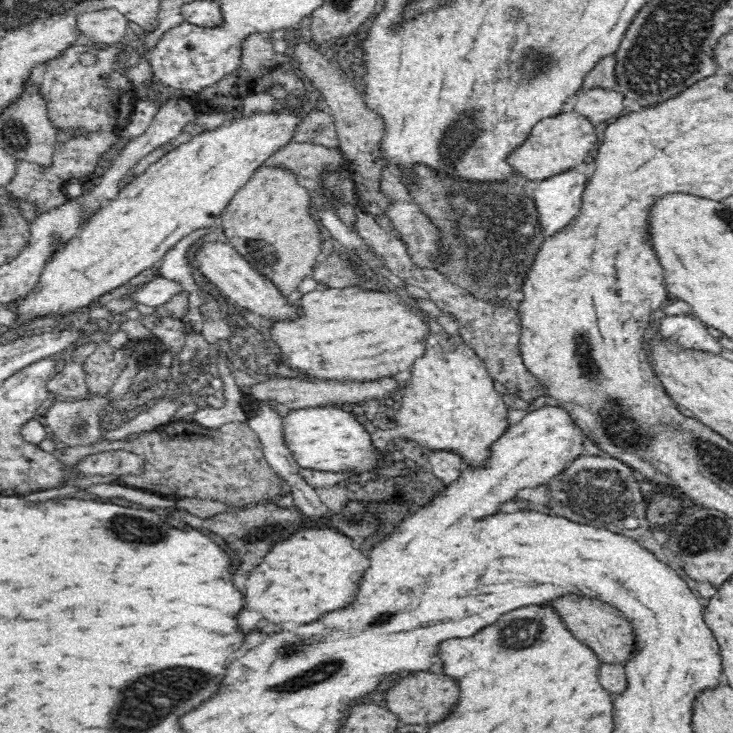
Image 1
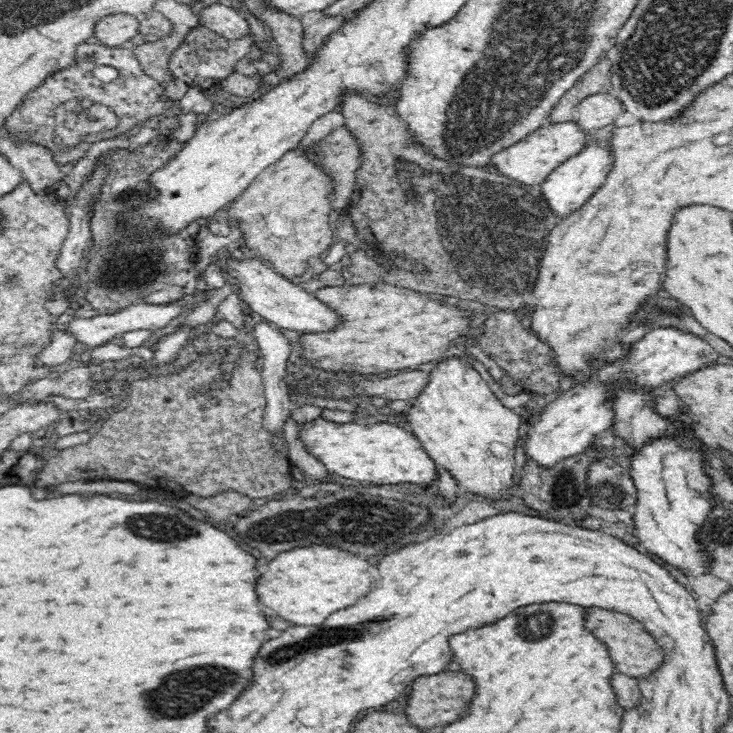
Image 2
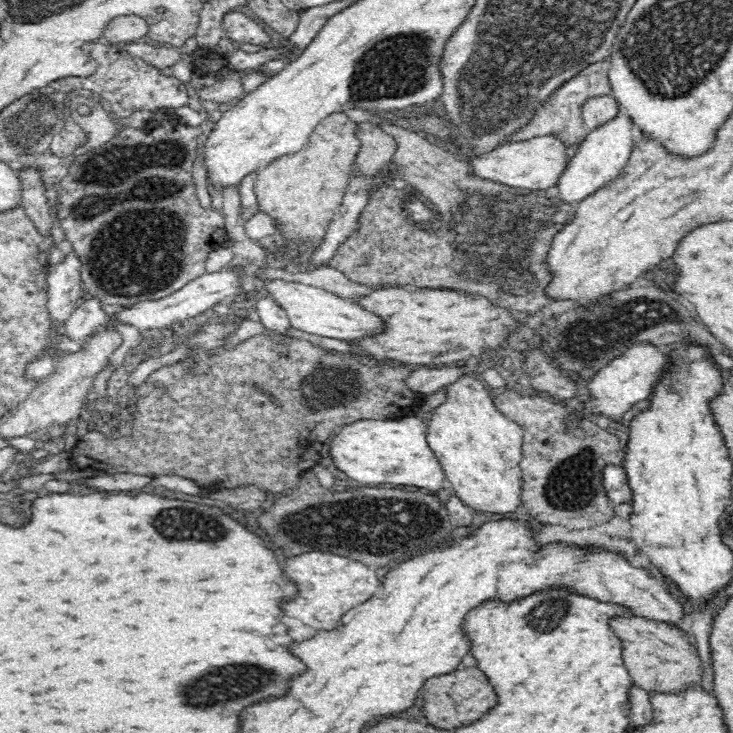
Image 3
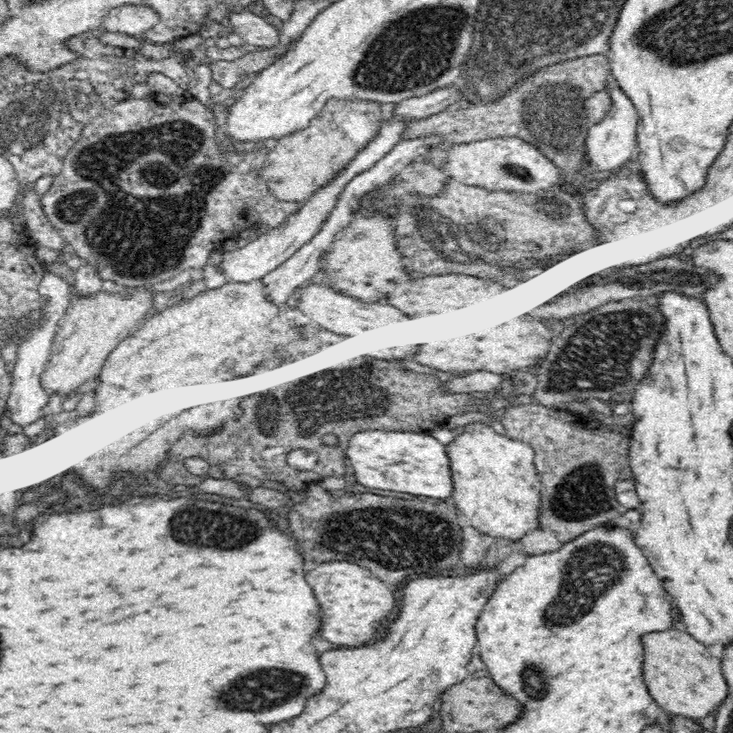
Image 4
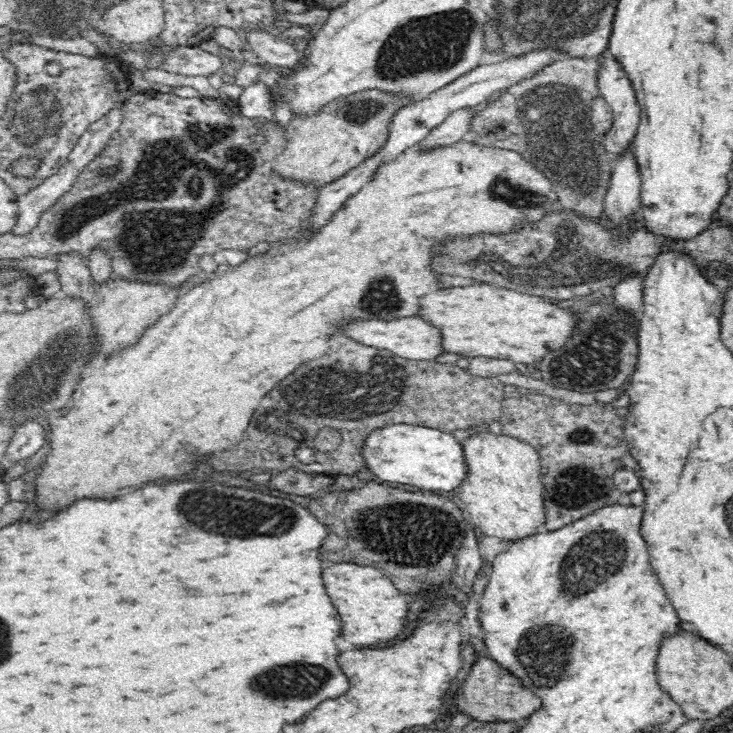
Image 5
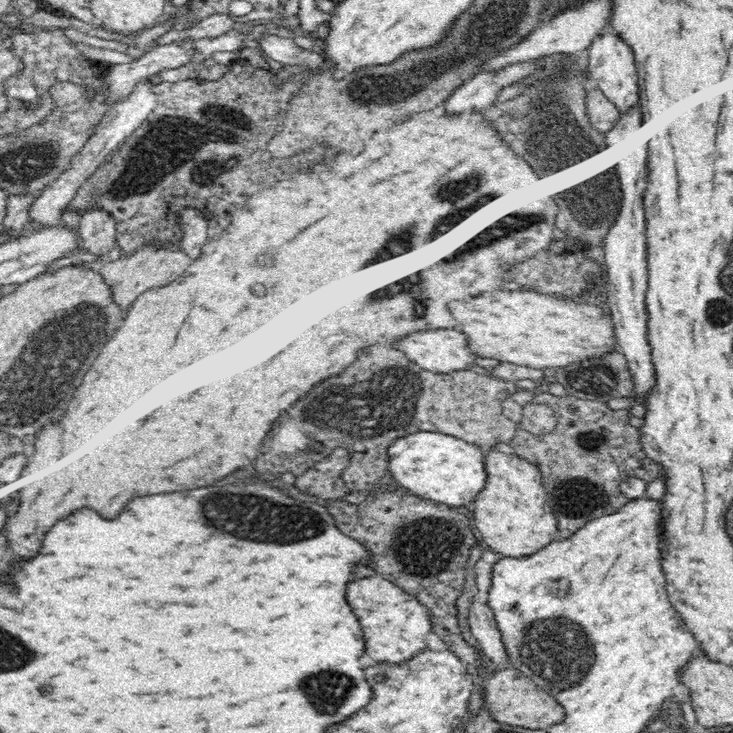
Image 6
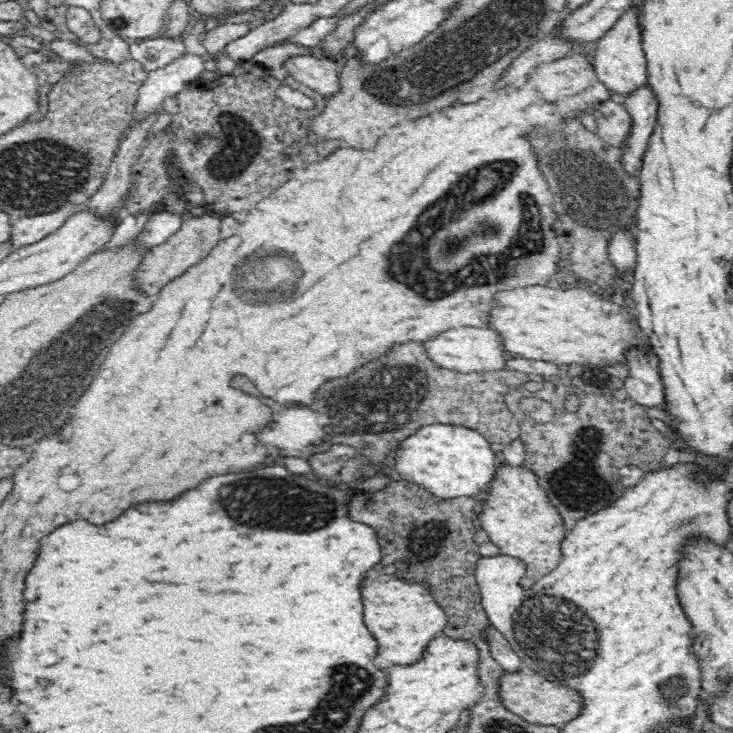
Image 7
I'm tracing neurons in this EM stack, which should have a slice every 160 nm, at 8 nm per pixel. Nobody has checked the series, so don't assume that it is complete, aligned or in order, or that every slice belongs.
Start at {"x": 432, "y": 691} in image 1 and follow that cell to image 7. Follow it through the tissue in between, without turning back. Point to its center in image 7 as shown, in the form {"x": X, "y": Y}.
{"x": 527, "y": 694}

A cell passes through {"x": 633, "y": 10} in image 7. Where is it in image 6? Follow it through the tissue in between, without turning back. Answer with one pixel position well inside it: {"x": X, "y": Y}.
{"x": 612, "y": 63}

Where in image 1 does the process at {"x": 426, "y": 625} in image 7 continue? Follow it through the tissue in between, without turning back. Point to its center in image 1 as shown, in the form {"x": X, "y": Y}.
{"x": 318, "y": 572}

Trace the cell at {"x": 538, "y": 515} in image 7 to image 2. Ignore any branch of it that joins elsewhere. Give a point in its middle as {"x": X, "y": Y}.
{"x": 464, "y": 428}

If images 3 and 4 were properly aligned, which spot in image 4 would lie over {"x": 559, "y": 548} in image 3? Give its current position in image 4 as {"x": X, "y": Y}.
{"x": 563, "y": 559}

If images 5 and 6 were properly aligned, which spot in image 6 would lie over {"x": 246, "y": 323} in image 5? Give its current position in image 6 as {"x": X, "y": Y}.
{"x": 239, "y": 311}

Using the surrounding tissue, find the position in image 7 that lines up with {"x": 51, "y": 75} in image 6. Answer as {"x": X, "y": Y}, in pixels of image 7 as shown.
{"x": 57, "y": 85}

